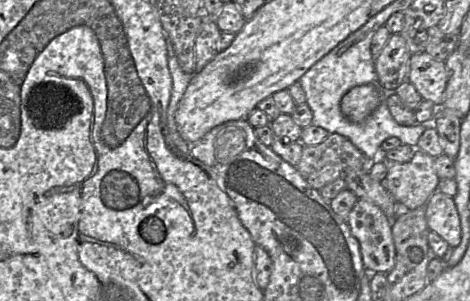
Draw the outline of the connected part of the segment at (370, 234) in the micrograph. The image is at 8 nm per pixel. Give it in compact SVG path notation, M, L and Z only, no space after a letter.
M358 200L347 224L357 240L367 270L389 273L395 264L395 248L390 220L372 203Z

